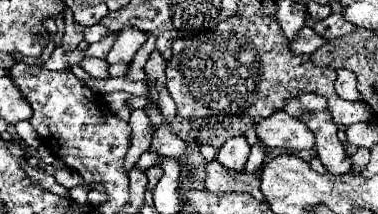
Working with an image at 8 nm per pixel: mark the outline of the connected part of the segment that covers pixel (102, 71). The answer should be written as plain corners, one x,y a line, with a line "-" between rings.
83,58
83,60
79,62
79,66
81,66
85,72
89,72
93,78
103,78
103,80
109,78
109,76
107,76
107,62
105,62
105,60
99,60
99,58

